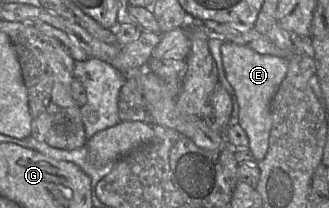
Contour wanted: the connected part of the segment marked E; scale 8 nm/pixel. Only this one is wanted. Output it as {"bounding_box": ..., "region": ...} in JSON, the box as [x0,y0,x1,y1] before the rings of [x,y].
{"bounding_box":[221,41,288,161],"region":[[[225,41],[221,46],[222,62],[226,78],[238,102],[236,121],[246,132],[248,148],[257,161],[261,161],[268,150],[272,117],[271,101],[284,80],[288,70],[288,59],[273,55],[260,54],[248,47]]]}

